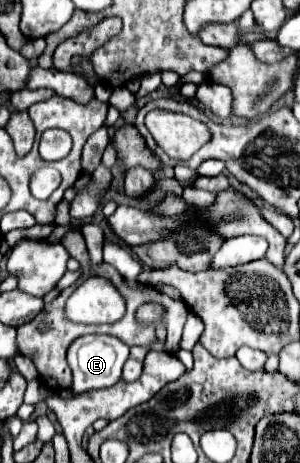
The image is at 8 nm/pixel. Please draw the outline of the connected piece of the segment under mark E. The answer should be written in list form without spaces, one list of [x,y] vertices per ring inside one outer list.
[[[81,336],[81,338],[77,338],[67,350],[67,362],[73,370],[73,384],[69,386],[69,390],[75,394],[83,394],[87,390],[113,386],[115,382],[121,380],[121,368],[127,358],[129,358],[129,346],[123,344],[119,338],[113,338],[113,336]]]

